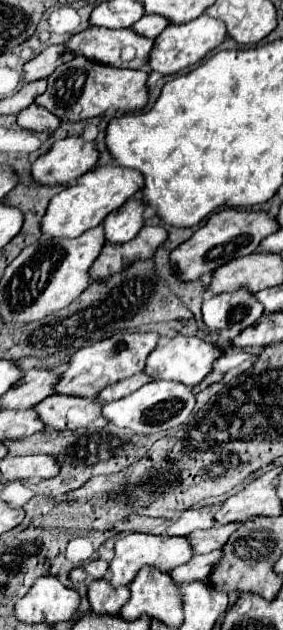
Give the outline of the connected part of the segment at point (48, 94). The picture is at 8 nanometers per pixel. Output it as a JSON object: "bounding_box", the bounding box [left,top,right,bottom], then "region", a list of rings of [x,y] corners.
{"bounding_box":[37,55,147,121],"region":[[[75,55],[71,61],[59,65],[47,77],[47,89],[37,97],[37,105],[45,107],[61,121],[83,121],[105,113],[109,107],[121,113],[139,111],[147,105],[147,73],[135,69],[117,69],[89,61],[83,55]]]}

